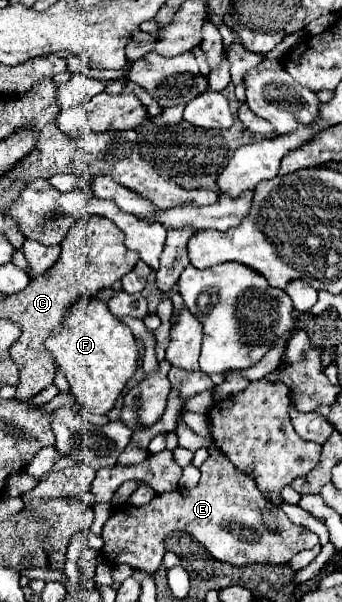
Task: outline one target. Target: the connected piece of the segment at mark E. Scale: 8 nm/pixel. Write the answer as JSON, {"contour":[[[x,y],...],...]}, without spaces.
{"contour":[[[224,455],[208,457],[200,467],[201,478],[194,489],[174,489],[168,493],[158,493],[154,499],[142,507],[132,507],[124,505],[112,511],[108,521],[102,527],[102,555],[108,563],[112,565],[130,565],[132,569],[140,569],[146,573],[156,573],[158,565],[162,563],[162,555],[166,553],[164,549],[164,539],[174,533],[174,531],[188,531],[196,541],[200,541],[208,553],[224,563],[230,565],[254,565],[254,563],[264,563],[264,565],[282,565],[288,563],[296,553],[304,549],[312,549],[318,543],[318,535],[308,531],[306,527],[294,525],[286,513],[278,507],[268,503],[256,489],[254,481],[246,475],[240,475]]]}

